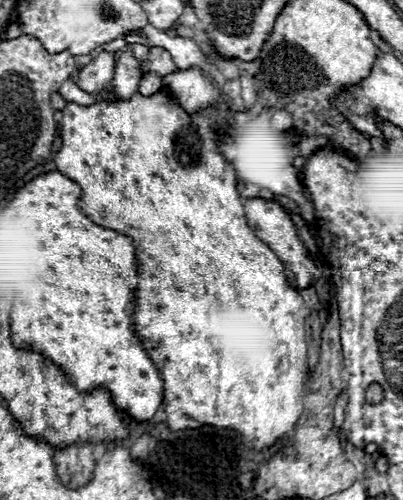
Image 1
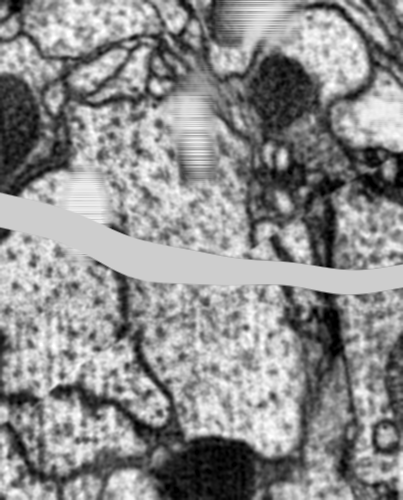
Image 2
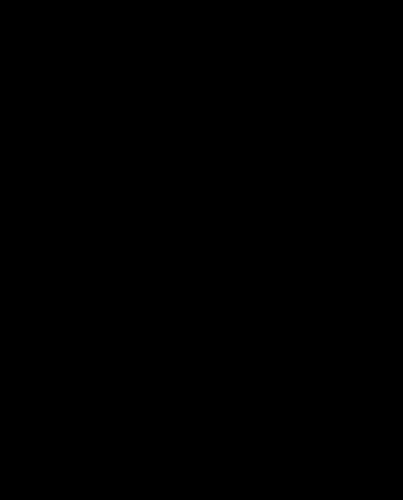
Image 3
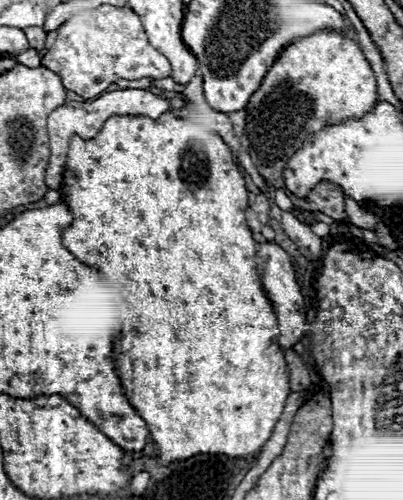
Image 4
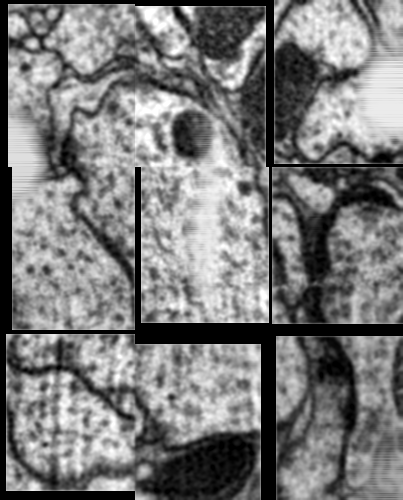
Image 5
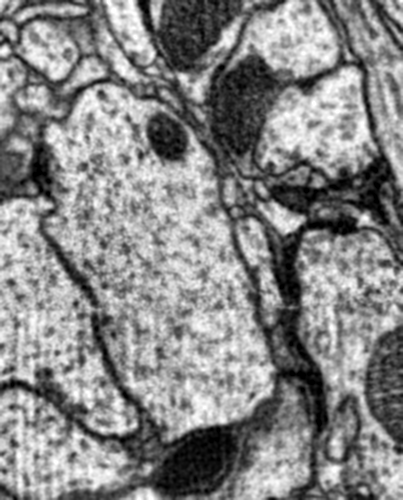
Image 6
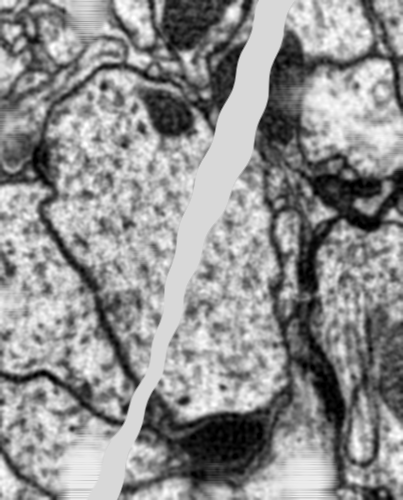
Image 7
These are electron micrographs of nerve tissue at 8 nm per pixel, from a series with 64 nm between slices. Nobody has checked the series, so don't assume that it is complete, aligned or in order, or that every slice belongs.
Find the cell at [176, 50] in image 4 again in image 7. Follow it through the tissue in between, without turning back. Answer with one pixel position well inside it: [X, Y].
[131, 2]

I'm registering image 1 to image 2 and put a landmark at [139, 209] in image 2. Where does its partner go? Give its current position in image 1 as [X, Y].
[138, 209]

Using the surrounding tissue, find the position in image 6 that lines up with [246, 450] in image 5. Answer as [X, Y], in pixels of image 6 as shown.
[228, 448]

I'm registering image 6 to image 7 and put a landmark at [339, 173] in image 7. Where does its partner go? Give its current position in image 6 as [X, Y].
[301, 182]

